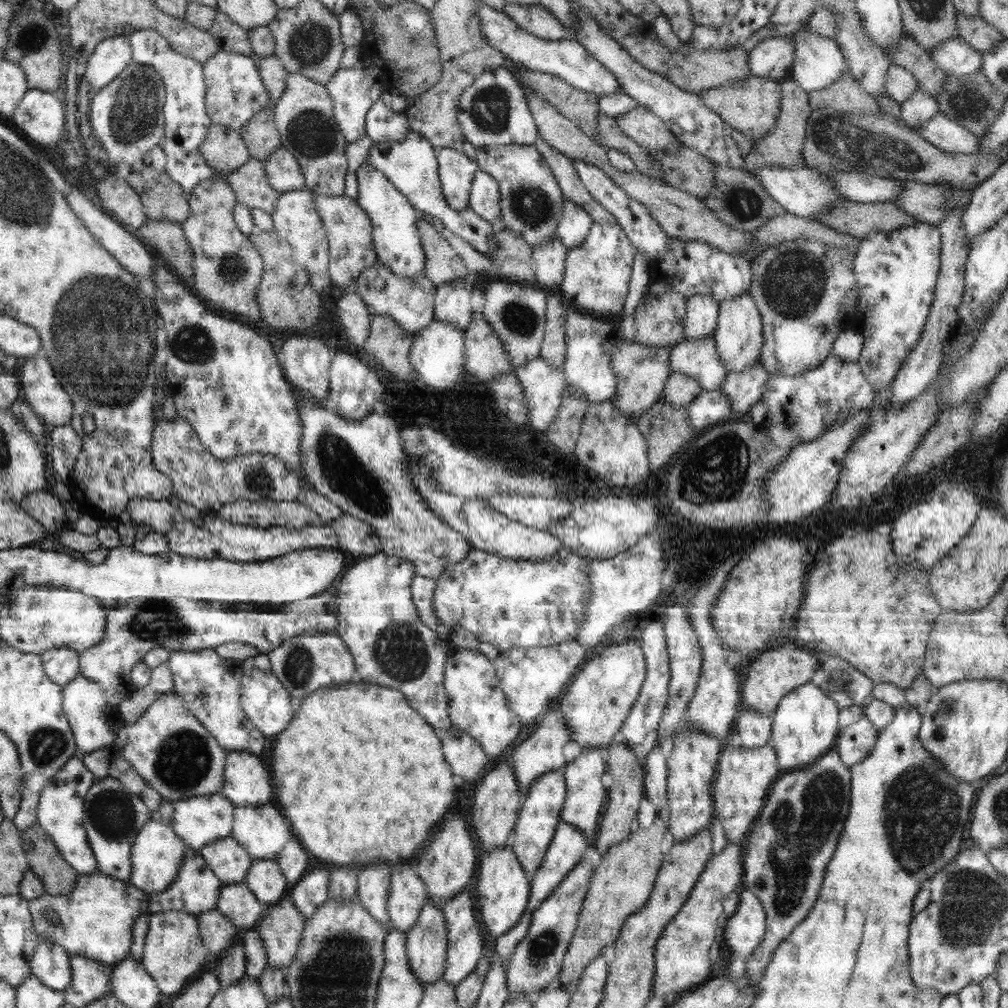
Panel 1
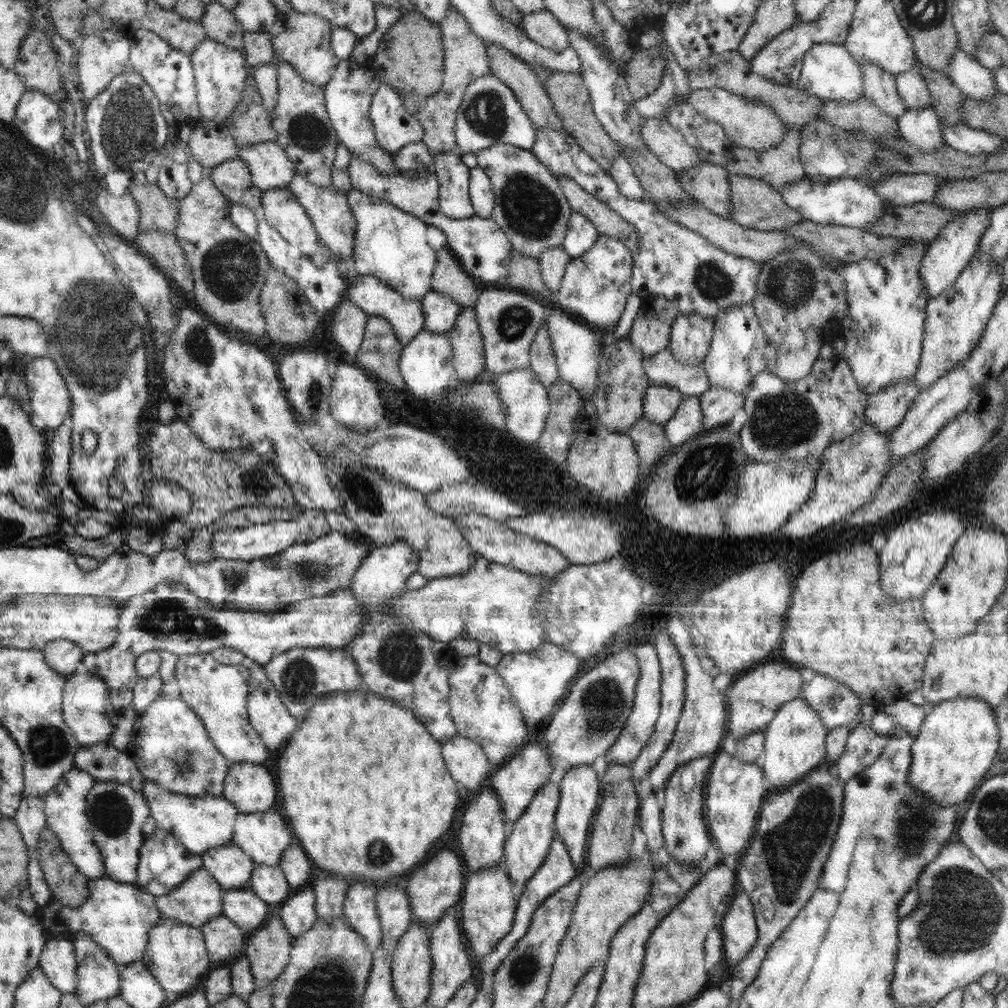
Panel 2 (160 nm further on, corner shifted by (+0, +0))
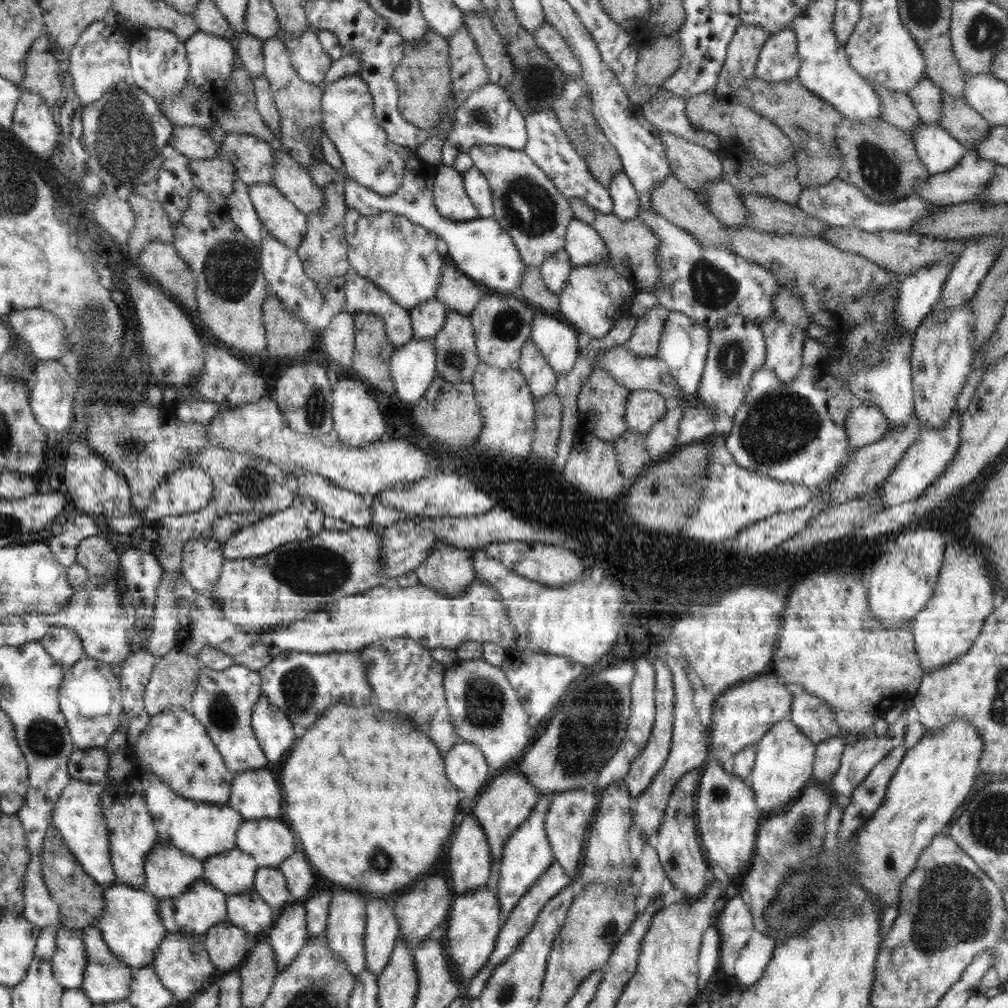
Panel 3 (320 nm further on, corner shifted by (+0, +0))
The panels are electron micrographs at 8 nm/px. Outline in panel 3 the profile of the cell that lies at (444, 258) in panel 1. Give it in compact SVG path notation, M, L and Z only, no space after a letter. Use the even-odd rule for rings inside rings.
M447 259L441 270L436 298L448 310L469 314L484 295L475 281Z

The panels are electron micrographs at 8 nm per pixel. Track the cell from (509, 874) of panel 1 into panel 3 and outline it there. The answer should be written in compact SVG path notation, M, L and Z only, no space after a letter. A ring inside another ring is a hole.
M495 883L487 884L453 897L446 920L445 935L448 940L446 957L451 961L456 976L461 978L462 982L468 982L485 965L490 953L494 950L501 929L500 923L502 923L500 905L494 888Z

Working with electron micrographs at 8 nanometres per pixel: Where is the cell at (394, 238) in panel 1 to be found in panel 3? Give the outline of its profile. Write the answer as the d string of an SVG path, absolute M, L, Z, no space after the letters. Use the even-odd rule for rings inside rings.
M354 209L345 210L345 240L350 266L364 278L376 283L394 302L406 309L431 301L437 296L441 270L447 258L436 251L436 236L422 226L390 212L376 216L362 216Z

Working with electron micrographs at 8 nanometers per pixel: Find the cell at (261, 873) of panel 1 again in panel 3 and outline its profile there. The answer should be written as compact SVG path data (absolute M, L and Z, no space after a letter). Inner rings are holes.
M258 867L253 890L272 909L284 909L294 903L285 876L278 869Z

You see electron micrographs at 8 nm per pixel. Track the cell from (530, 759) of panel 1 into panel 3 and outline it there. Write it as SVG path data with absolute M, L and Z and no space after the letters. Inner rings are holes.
M519 769L501 770L498 776L494 777L485 788L486 790L483 790L476 800L472 814L477 818L482 831L486 834L493 858L493 870L496 871L501 861L505 842L512 837L512 833L516 832L523 822L528 820L540 796L536 787Z

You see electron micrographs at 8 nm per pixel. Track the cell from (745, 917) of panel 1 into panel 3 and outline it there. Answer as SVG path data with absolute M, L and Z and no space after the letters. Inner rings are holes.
M741 897L726 898L725 907L717 915L715 929L720 934L719 967L728 976L735 971L735 962L755 931L754 919L751 910L742 901Z

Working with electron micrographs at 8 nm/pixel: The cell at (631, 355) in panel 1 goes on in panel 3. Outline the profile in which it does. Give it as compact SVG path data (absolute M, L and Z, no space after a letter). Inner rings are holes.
M601 368L594 369L588 380L582 385L577 398L579 416L583 425L590 427L594 436L613 442L615 438L623 435L628 430L624 420L624 411L630 393L630 390L616 382L615 378L605 370Z

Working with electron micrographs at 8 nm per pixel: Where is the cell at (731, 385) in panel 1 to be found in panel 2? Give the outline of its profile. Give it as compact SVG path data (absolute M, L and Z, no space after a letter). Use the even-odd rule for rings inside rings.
M714 387L699 395L703 433L726 426L732 420L734 412L743 407L746 394L747 392L732 392Z

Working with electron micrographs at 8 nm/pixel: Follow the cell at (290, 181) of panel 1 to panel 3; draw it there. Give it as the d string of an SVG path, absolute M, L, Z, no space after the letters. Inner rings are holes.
M226 133L221 150L247 186L271 184L275 165L273 144L251 135Z

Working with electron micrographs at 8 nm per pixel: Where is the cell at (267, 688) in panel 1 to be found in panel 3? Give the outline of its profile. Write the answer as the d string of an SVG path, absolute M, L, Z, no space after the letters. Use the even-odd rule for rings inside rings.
M261 693L254 705L251 725L270 764L283 760L295 744L293 722L279 708L268 702L264 693Z

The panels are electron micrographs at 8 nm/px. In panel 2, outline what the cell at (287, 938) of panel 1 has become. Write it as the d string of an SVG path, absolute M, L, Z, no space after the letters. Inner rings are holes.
M276 910L259 929L252 932L244 951L250 961L255 989L269 986L284 972L293 942Z

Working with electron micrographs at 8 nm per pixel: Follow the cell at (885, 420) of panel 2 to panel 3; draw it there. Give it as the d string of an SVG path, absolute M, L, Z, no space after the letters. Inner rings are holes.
M857 403L844 419L850 450L862 448L880 440L888 431L887 418L875 404Z

